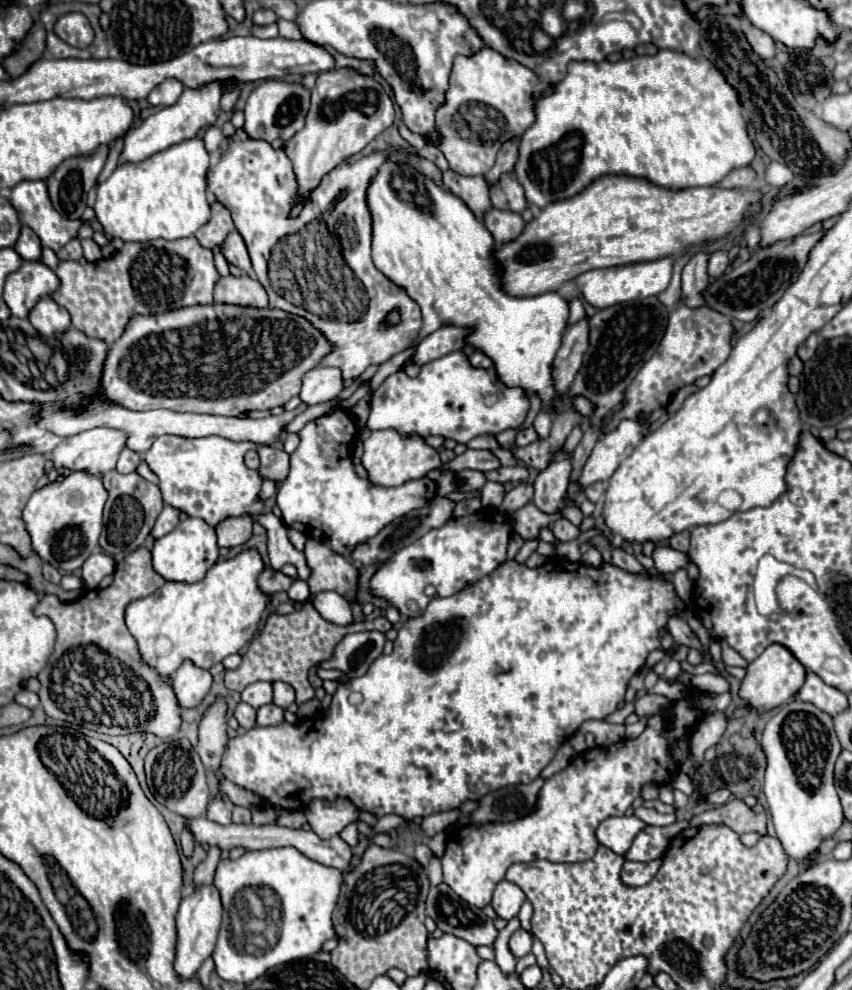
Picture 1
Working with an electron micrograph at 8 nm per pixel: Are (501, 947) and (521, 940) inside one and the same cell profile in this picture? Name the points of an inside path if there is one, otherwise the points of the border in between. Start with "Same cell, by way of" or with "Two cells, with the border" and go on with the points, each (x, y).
Two cells, with the border (517, 960), (516, 957), (514, 957), (514, 954), (510, 951), (509, 941), (510, 937), (512, 937), (512, 933), (521, 928)

